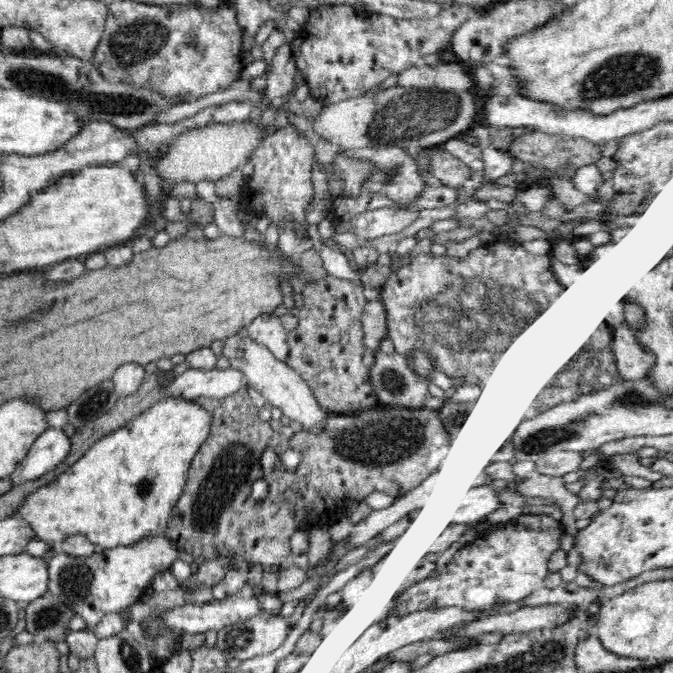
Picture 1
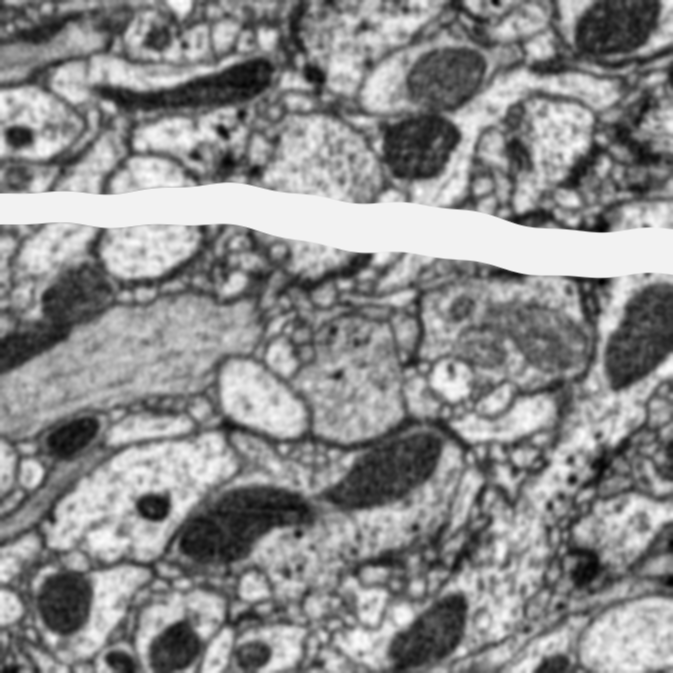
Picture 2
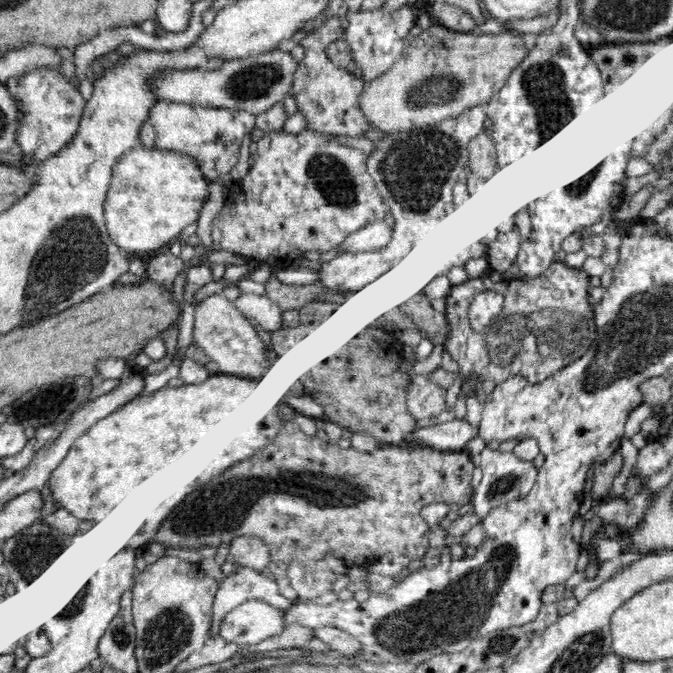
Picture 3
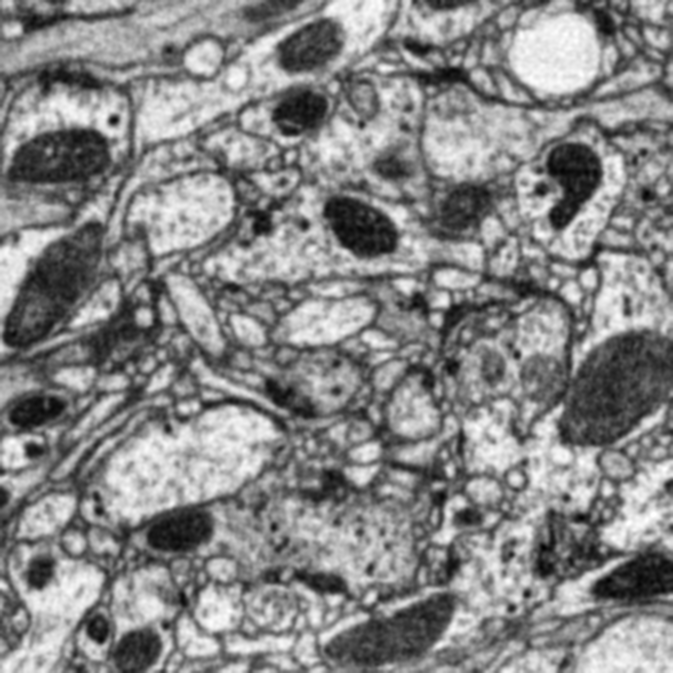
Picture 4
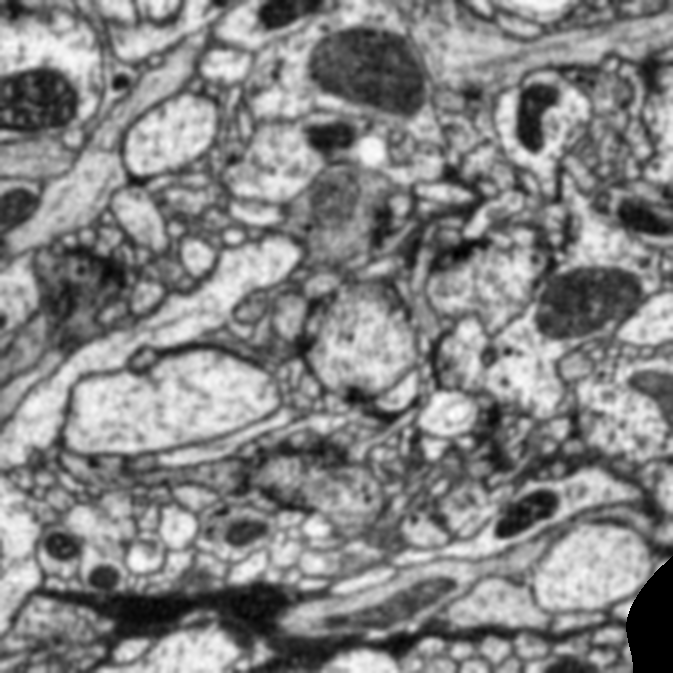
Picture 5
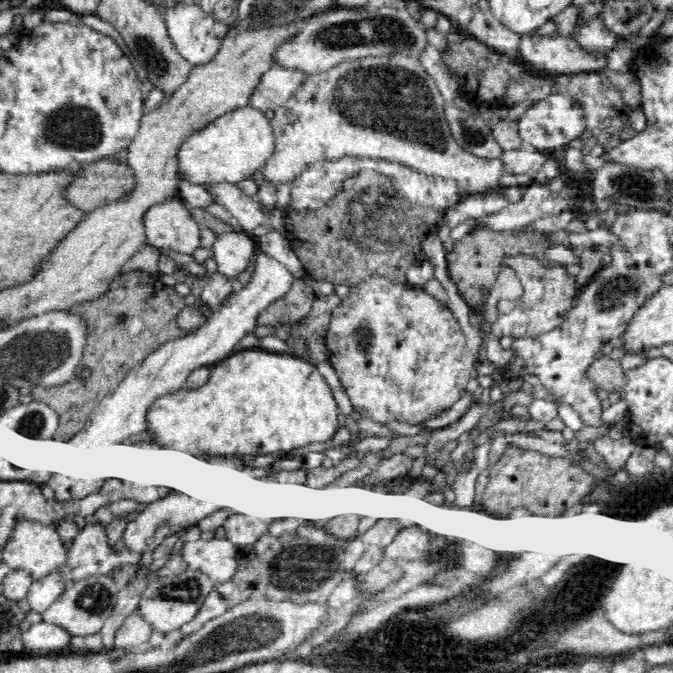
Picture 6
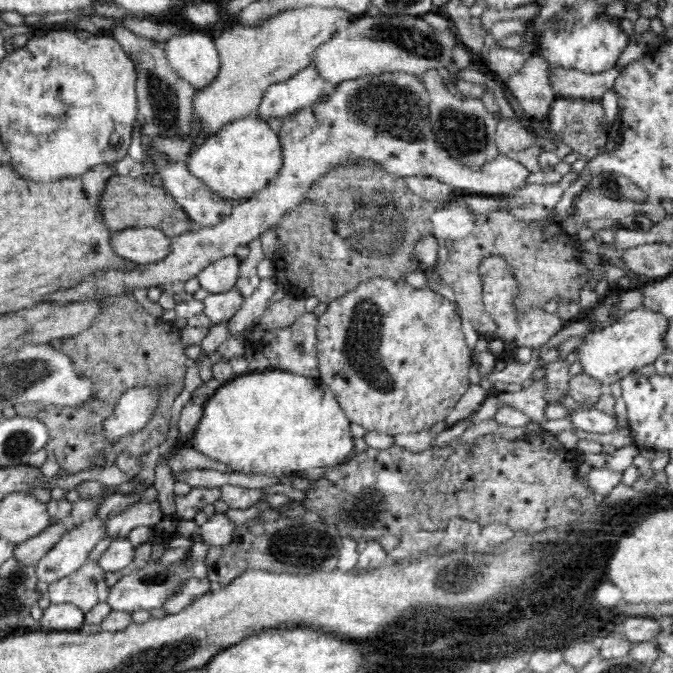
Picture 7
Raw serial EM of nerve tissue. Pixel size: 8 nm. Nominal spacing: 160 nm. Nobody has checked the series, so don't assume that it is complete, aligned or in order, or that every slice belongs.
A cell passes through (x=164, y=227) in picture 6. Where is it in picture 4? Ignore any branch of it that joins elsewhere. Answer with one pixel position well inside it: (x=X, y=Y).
(x=197, y=315)

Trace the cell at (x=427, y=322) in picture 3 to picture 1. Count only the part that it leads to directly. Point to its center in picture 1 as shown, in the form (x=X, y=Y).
(x=374, y=317)

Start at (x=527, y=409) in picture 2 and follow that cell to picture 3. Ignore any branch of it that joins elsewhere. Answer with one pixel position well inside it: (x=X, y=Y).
(x=451, y=435)

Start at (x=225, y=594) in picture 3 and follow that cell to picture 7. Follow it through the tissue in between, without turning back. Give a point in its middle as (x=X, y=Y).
(x=218, y=530)

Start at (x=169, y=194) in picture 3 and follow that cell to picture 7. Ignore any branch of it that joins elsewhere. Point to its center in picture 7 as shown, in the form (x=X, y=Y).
(x=244, y=159)

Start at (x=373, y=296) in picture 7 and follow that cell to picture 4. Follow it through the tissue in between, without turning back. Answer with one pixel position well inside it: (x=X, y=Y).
(x=412, y=414)

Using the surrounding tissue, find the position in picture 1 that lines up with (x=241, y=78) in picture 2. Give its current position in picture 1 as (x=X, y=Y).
(x=243, y=82)

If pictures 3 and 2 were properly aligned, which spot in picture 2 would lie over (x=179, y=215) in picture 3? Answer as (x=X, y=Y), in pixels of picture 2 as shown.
(x=198, y=245)

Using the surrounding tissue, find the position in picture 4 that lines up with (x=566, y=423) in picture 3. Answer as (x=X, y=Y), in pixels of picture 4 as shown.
(x=540, y=483)

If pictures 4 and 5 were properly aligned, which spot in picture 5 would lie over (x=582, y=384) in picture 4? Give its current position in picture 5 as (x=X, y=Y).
(x=555, y=302)

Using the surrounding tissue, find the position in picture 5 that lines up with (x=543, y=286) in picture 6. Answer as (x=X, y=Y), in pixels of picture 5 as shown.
(x=504, y=273)

